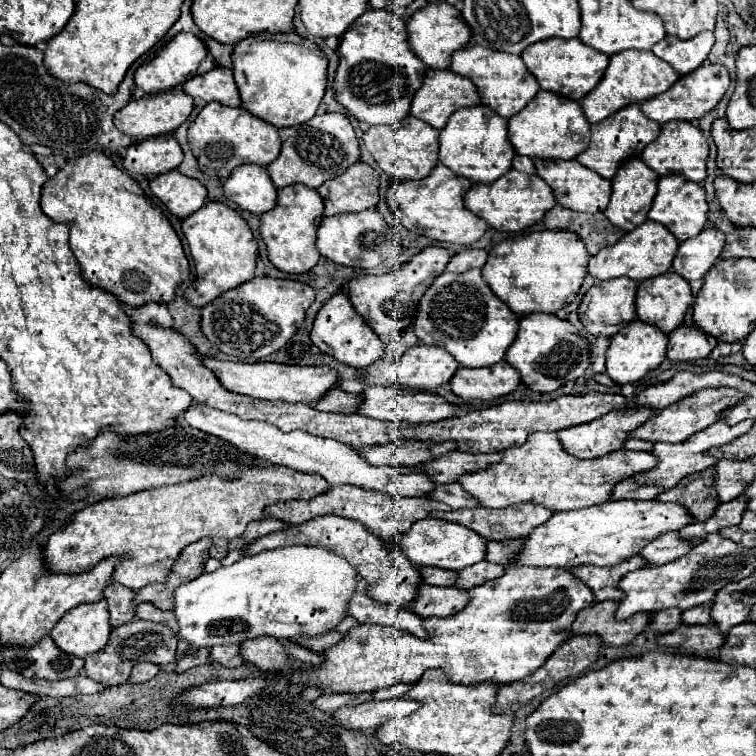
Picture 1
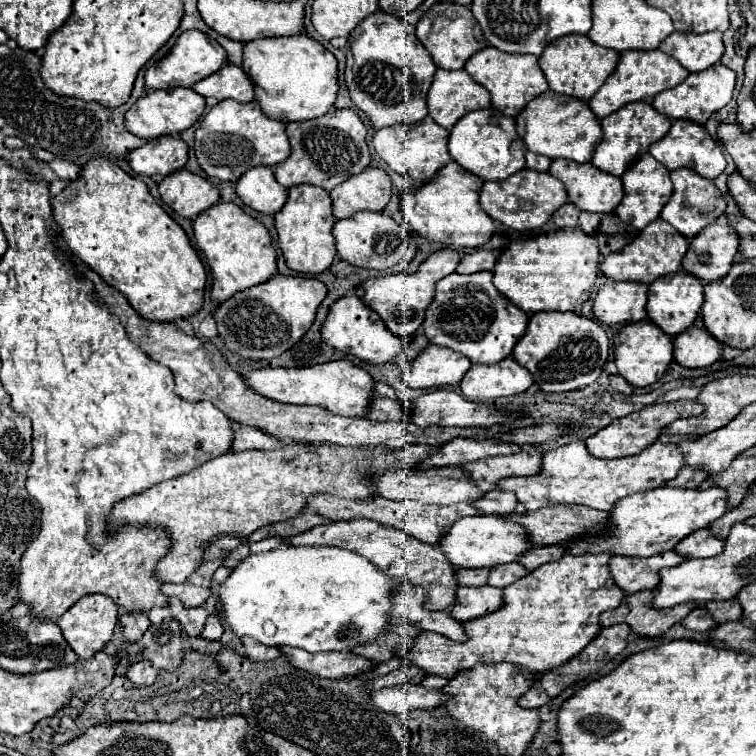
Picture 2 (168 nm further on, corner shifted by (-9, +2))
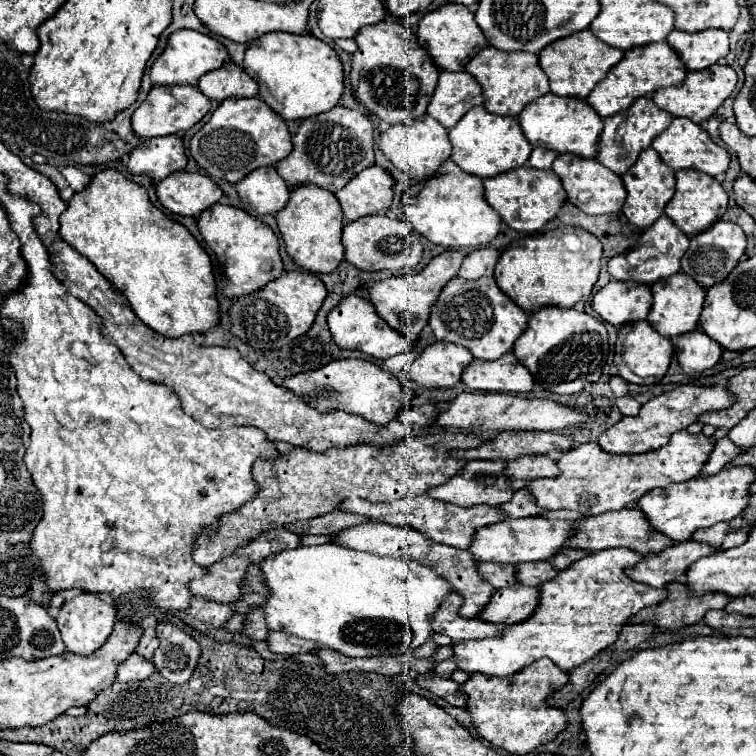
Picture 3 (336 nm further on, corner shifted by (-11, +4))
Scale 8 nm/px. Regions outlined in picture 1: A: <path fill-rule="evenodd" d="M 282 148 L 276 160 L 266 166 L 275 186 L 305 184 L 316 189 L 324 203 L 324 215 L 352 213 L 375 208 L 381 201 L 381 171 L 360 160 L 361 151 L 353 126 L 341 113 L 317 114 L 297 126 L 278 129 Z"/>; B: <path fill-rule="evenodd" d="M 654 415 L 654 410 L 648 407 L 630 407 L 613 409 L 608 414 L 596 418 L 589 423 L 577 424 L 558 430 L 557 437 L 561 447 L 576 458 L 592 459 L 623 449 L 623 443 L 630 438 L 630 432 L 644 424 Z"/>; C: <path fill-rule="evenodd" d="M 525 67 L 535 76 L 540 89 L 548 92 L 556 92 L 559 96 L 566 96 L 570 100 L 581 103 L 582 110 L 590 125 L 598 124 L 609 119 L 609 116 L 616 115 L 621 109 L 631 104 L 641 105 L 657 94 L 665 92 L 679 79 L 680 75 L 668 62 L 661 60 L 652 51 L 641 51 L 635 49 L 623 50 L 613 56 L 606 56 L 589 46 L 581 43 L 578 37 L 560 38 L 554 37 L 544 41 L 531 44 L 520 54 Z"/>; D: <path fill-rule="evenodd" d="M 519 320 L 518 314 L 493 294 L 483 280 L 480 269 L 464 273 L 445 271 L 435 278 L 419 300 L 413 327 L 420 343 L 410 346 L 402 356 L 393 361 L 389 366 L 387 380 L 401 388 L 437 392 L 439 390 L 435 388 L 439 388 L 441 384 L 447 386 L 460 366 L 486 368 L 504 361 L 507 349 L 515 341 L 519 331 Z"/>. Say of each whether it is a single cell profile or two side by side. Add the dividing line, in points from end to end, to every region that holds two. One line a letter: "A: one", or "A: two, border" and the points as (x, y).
A: two, border (359, 160), (356, 160), (341, 173), (325, 180), (315, 188)
B: one
C: two, border (609, 57), (603, 75), (580, 101)
D: two, border (420, 343), (444, 347), (460, 365)

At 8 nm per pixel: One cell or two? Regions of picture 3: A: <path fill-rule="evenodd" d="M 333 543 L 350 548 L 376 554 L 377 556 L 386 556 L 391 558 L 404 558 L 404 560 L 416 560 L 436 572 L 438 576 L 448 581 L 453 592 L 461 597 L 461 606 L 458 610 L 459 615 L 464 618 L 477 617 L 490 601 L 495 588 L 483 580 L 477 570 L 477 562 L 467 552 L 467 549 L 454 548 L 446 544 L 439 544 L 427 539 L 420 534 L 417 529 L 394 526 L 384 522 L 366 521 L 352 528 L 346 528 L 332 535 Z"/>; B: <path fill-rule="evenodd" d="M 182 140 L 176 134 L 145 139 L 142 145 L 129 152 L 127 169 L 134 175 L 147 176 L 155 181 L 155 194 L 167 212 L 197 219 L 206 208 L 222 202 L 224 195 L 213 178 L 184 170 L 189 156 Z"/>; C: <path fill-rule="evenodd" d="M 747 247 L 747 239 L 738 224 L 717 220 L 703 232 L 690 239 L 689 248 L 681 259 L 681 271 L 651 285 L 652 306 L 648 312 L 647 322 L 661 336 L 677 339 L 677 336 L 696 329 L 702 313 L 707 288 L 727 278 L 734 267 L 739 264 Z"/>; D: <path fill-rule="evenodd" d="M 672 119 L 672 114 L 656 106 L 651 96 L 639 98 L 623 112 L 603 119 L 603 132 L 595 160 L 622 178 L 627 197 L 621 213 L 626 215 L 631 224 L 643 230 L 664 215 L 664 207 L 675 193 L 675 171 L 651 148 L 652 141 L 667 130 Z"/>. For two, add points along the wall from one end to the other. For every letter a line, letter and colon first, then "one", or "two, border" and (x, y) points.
A: one
B: two, border (183, 170), (173, 171), (155, 183)
C: two, border (680, 271), (690, 275), (706, 289)
D: two, border (650, 147), (646, 147), (637, 156), (632, 165), (620, 176)

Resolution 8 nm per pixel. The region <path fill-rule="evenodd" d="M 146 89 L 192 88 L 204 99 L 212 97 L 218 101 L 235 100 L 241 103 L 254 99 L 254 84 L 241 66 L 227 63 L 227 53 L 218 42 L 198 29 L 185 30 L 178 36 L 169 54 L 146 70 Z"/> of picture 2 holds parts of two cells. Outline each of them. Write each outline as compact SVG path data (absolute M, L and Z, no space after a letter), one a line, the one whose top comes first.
M198 29L185 30L178 36L169 54L146 70L146 89L190 88L195 82L214 74L227 63L227 53L218 42Z
M226 63L214 74L195 82L191 88L204 99L209 97L218 101L231 99L241 103L255 100L254 84L250 77L241 66L231 63Z

